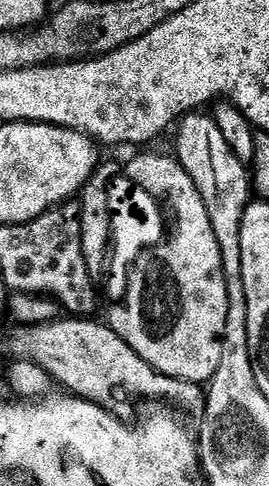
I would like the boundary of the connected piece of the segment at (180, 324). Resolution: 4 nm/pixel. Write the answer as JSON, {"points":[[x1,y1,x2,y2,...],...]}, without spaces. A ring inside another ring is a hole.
{"points":[[148,152,145,156,136,156,126,164,126,175,142,190,152,196,168,196,172,203,172,212,176,215,176,233,172,241,161,242,156,247,145,249,135,260,129,274,128,293,123,303,113,303,106,317,109,328,113,328,120,337,154,370,170,378,185,380,191,384,207,385,212,379,218,362,222,359,222,338,226,334,226,314,228,313,228,294,226,292,226,274,222,264,222,250,218,238,214,238,214,226,210,226,210,214,206,214,206,202,198,194,198,186,186,174,175,155,159,156]]}

